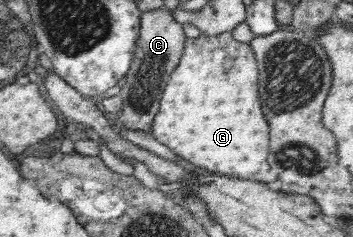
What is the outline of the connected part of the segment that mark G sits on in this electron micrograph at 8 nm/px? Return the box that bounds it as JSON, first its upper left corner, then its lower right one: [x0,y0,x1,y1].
[152,32,270,184]

